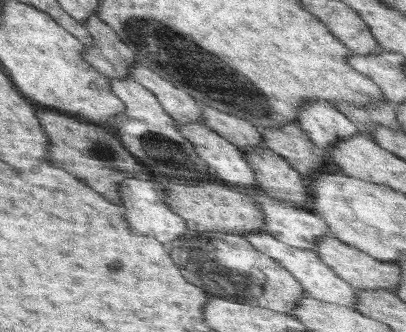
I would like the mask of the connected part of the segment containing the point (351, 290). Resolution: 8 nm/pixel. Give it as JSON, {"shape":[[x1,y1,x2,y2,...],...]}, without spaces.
{"shape":[[264,230,262,232,252,232,252,234,244,234,242,238,246,238,252,246,256,247,256,250,273,258,278,264,281,264,286,270,290,271,310,297,322,302,348,306,348,308,354,308,358,304,357,289,344,281,343,278,340,278,318,257,315,251,296,248,296,246,280,242]]}

